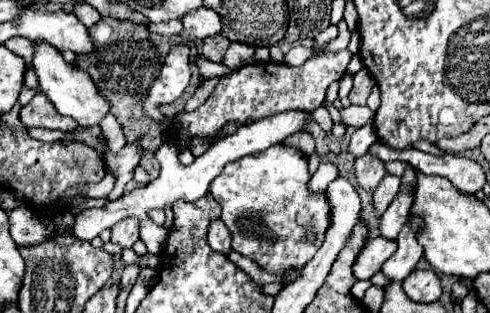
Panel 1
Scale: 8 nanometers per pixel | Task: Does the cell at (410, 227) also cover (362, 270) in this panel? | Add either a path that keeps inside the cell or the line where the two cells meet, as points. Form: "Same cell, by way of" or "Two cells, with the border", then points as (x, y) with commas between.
Two cells, with the border (381, 271), (383, 264), (397, 251), (396, 241)

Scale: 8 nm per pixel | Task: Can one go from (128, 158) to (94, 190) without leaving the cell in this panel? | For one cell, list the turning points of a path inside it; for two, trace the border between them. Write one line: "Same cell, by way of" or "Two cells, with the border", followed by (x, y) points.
Two cells, with the border (106, 171), (112, 172), (112, 175), (116, 176), (116, 184), (114, 190), (112, 190), (106, 198)

